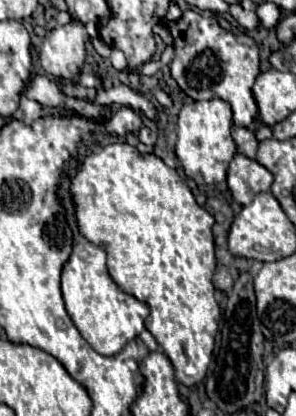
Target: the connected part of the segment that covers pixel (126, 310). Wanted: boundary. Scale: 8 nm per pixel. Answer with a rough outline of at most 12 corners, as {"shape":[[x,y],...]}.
{"shape":[[85,241],[61,273],[81,337],[119,353],[149,307],[123,293],[107,253]]}

